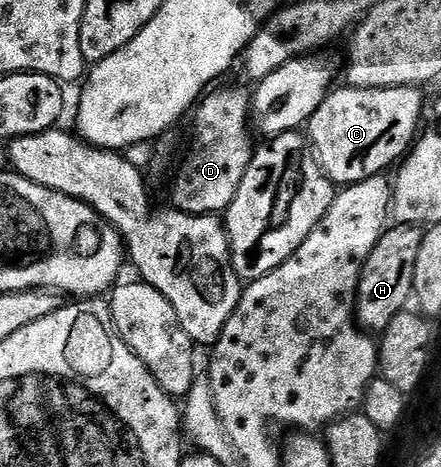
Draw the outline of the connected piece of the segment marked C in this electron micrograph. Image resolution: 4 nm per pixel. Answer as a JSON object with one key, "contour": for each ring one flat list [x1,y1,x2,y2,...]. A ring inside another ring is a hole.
{"contour":[[413,85,387,89,341,88,331,91,324,99,324,103,316,107,316,111,310,116,305,126,304,133,308,138,308,145,313,152,314,159,324,171,327,179,334,182,335,186,345,187,360,183,369,177,385,174,390,164,393,166,401,162,410,152,420,133,418,124,422,121,423,90]]}

